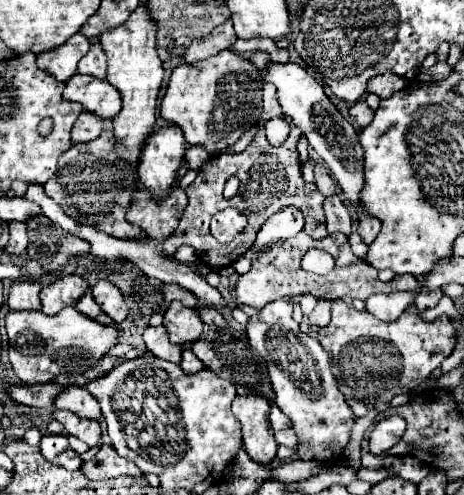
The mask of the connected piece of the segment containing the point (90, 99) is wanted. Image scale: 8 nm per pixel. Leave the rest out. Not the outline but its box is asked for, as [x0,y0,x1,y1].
[64,74,120,118]

